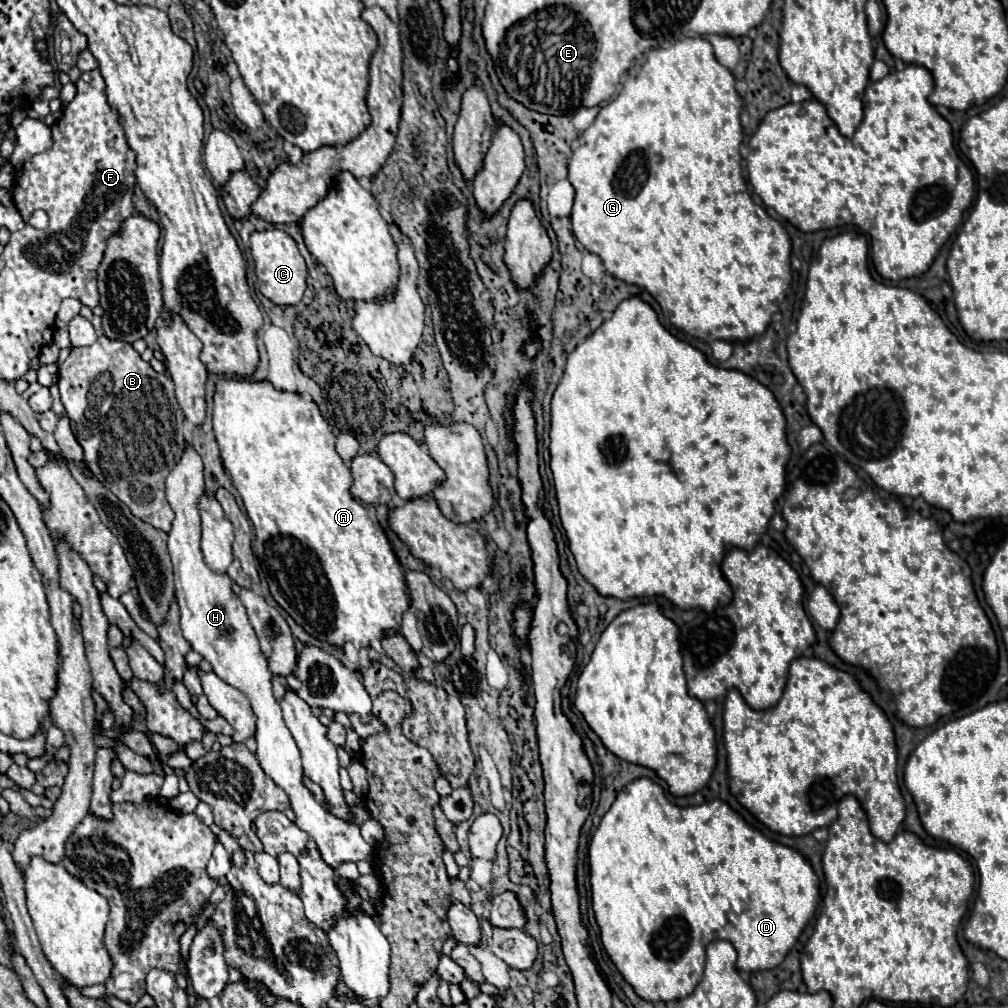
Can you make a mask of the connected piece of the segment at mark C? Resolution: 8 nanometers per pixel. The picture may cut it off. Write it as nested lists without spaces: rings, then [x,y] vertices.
[[[270,228],[270,230],[262,230],[262,232],[256,230],[250,236],[250,250],[252,250],[254,264],[256,264],[260,292],[278,306],[298,304],[306,290],[308,270],[306,270],[306,262],[300,256],[292,236],[280,228]]]

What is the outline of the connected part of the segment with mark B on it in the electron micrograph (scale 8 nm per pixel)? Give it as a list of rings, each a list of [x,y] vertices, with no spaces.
[[[100,336],[94,344],[74,348],[62,362],[58,374],[60,400],[70,418],[70,428],[80,446],[84,448],[84,462],[98,482],[108,486],[134,516],[144,522],[170,532],[174,512],[164,494],[164,480],[170,468],[176,466],[184,452],[172,452],[170,442],[178,442],[180,450],[186,448],[184,440],[184,414],[174,396],[174,382],[168,374],[158,374],[140,354],[122,340],[108,340]]]

